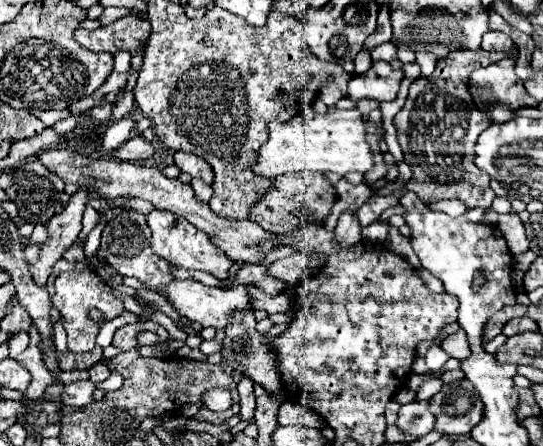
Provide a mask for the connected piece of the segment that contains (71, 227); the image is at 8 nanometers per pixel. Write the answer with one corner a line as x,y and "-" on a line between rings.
79,188
79,192
71,196
67,208
61,214
55,214
51,218
51,222
47,224
47,240
41,244
41,256
33,266
29,266
31,280
37,286
47,284
47,278
51,276
53,264
77,240
77,234
83,228
81,226
83,210
85,210
89,198
91,198
91,190

